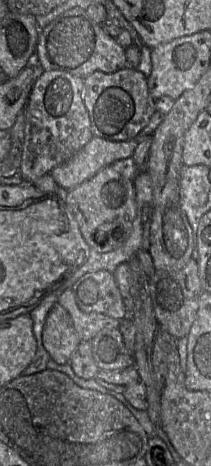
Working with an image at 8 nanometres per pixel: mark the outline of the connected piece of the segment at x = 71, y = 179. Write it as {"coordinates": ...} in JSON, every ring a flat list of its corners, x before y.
{"coordinates":[[92,138,70,160,55,167,50,175,62,190,74,189,114,162,132,158,137,145,136,139,109,141]]}

